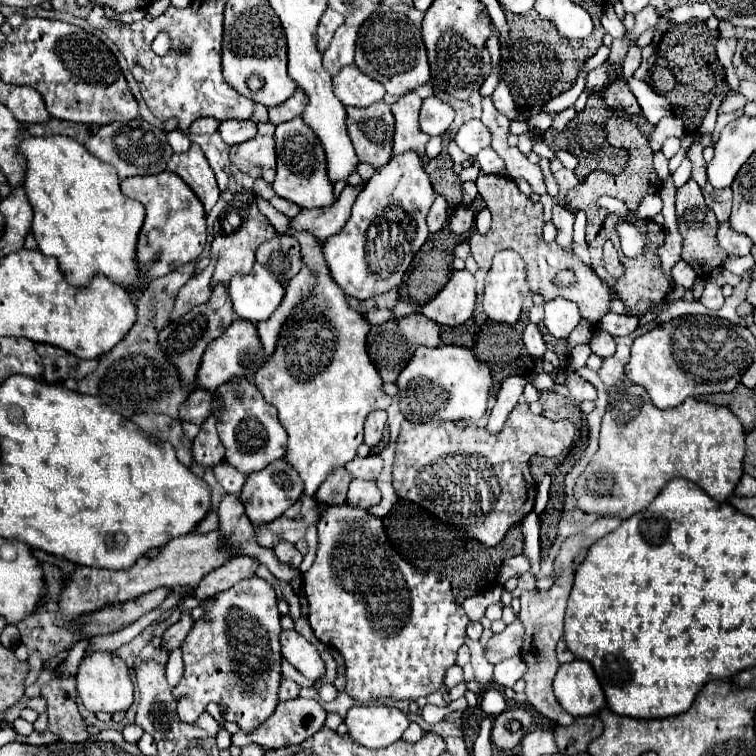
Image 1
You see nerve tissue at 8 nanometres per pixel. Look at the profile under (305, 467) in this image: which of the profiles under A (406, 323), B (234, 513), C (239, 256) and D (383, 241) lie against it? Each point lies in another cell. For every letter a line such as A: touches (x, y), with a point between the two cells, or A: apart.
A: touches (371, 357)
B: apart
C: touches (265, 216)
D: touches (331, 271)

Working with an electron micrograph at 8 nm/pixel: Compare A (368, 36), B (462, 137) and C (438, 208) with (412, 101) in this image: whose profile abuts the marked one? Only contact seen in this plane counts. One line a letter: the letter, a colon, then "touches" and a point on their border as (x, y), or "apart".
A: touches (406, 93)
B: apart
C: apart

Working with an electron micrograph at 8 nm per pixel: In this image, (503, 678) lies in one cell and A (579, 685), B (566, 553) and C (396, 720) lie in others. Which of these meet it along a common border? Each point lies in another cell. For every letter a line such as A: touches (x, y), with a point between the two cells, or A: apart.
A: apart
B: touches (526, 665)
C: apart

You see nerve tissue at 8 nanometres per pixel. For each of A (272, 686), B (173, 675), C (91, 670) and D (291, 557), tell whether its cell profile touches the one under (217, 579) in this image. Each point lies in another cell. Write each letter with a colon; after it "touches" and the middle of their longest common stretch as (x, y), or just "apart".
A: touches (229, 587)
B: apart
C: apart
D: apart

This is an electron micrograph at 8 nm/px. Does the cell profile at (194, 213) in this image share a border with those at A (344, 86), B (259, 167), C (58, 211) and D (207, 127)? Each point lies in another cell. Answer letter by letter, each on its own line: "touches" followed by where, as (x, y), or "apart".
A: apart
B: apart
C: touches (140, 228)
D: apart

